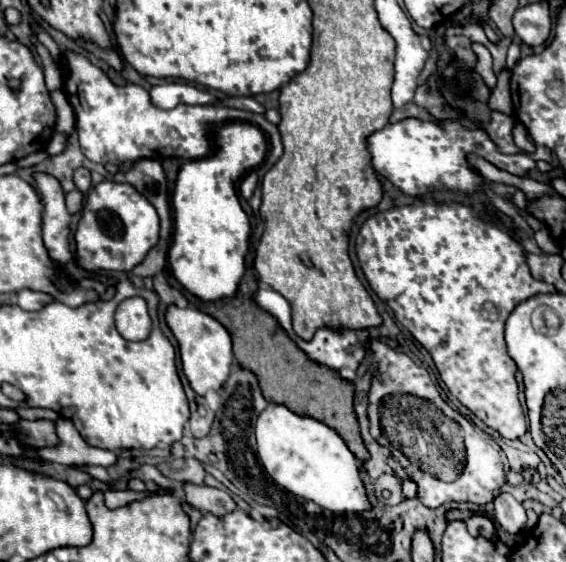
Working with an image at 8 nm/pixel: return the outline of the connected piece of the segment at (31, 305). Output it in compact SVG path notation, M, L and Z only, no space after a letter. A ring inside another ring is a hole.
M30 289L18 291L18 307L22 307L24 311L38 311L44 305L48 305L50 301L52 301L52 297L46 293L38 293L38 291L30 291Z

